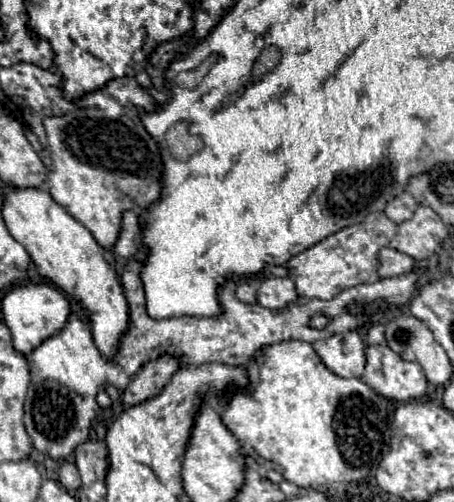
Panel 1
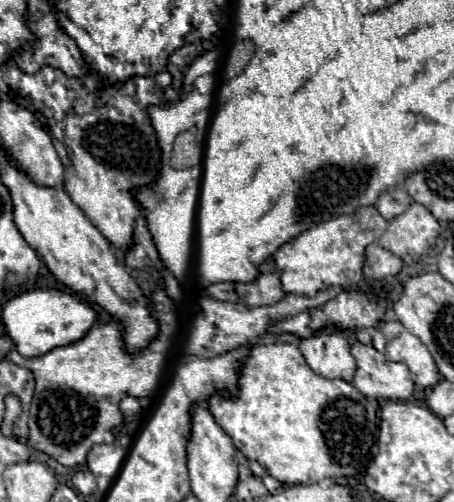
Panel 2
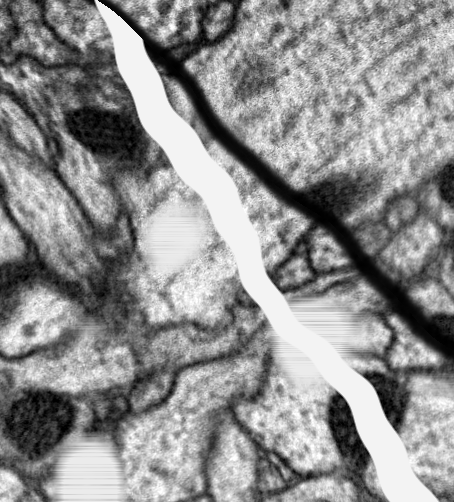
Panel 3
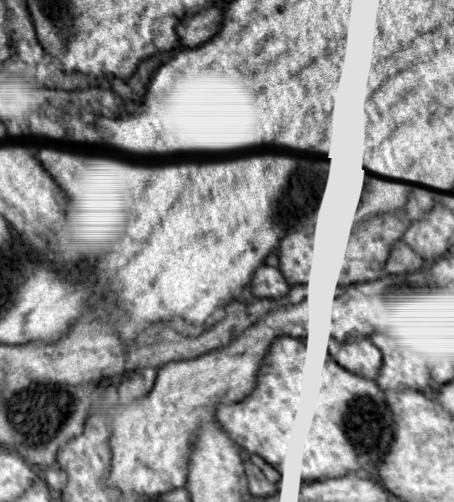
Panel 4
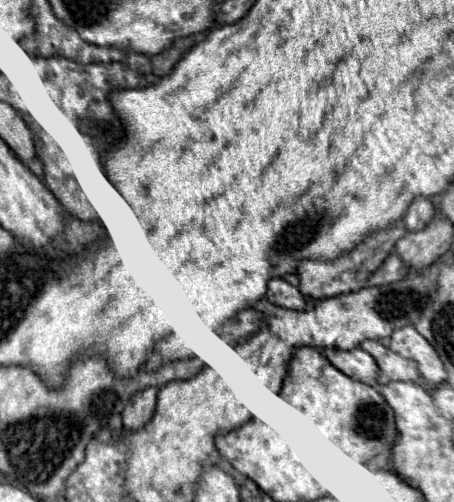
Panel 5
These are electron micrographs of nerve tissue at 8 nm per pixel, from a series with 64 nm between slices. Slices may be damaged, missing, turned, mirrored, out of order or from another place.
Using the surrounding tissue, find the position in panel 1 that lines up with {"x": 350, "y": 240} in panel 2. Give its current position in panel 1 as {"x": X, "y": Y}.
{"x": 362, "y": 247}

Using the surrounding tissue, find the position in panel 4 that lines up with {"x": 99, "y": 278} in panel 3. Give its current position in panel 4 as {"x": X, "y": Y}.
{"x": 89, "y": 266}

